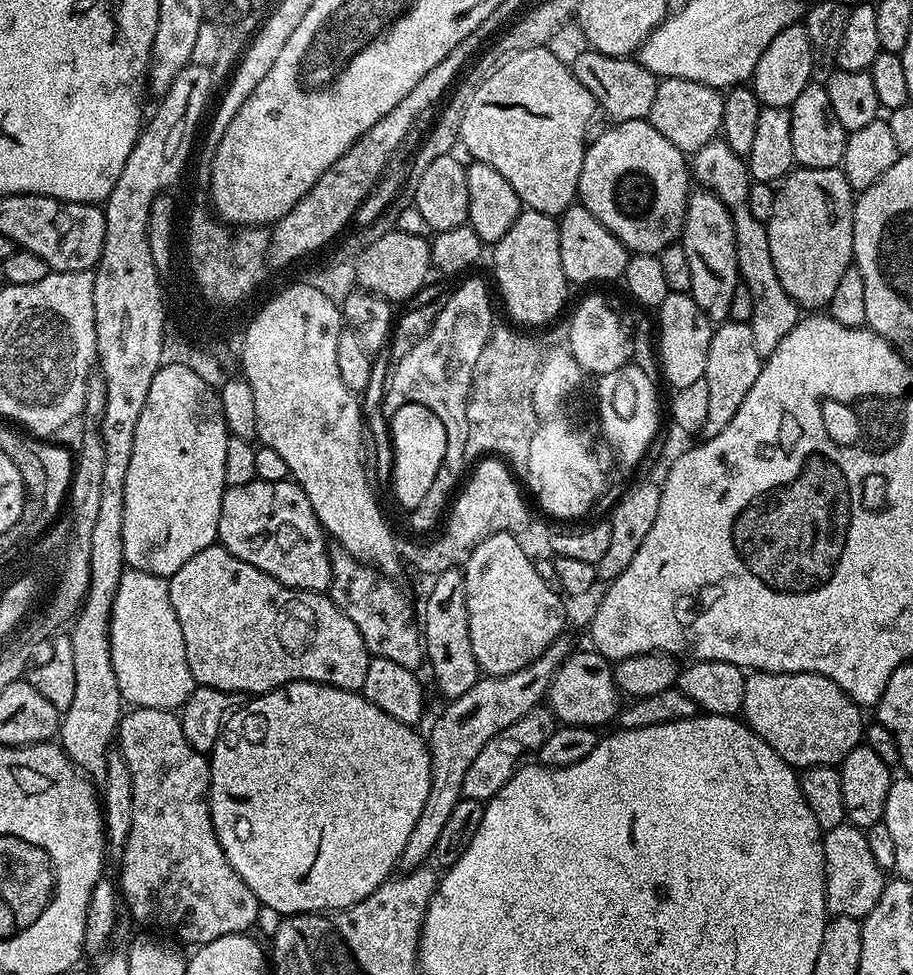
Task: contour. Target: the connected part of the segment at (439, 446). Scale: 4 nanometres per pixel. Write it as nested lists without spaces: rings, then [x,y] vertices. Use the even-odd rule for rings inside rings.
[[[403,405],[390,417],[392,430],[392,479],[390,487],[396,495],[397,505],[404,509],[408,504],[416,504],[424,492],[428,492],[428,484],[432,484],[432,476],[436,476],[436,464],[440,464],[440,456],[444,456],[444,428],[440,428],[440,420],[432,416],[432,412],[424,412],[424,408],[407,408]]]

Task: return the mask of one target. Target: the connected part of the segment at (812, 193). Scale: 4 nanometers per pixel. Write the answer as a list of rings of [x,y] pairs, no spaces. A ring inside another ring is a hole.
[[[801,168],[788,173],[779,185],[774,202],[774,214],[766,222],[770,238],[770,258],[774,258],[774,270],[778,270],[778,282],[782,282],[786,294],[804,310],[827,309],[830,298],[838,286],[842,274],[853,267],[852,210],[854,189],[848,184],[843,171],[835,168]]]

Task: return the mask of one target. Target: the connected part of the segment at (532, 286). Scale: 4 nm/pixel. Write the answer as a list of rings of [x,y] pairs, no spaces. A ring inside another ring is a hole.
[[[524,210],[491,249],[500,296],[509,314],[520,324],[548,324],[564,308],[570,281],[562,270],[559,233],[557,217]]]

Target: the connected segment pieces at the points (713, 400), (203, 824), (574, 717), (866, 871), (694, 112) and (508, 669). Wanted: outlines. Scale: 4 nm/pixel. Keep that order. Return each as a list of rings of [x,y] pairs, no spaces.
[[[728,320],[713,327],[703,378],[710,390],[710,403],[702,429],[703,439],[709,440],[714,438],[714,434],[722,434],[722,430],[726,430],[730,418],[738,414],[738,406],[742,406],[746,394],[750,394],[750,386],[754,386],[758,379],[761,363],[762,358],[754,347],[754,330],[751,323]]]
[[[133,707],[125,711],[120,717],[118,750],[126,758],[126,766],[130,766],[130,778],[134,778],[134,822],[118,856],[118,891],[127,915],[129,912],[138,923],[149,924],[149,929],[159,930],[177,941],[185,940],[191,946],[247,933],[248,927],[255,925],[261,902],[250,886],[238,878],[216,837],[212,809],[208,807],[209,757],[186,742],[179,715],[167,708]]]
[[[595,650],[573,651],[560,664],[554,674],[552,685],[548,687],[547,707],[560,724],[577,724],[587,728],[599,729],[600,724],[608,724],[617,719],[622,707],[622,693],[612,677],[613,665],[603,654]]]
[[[847,822],[827,829],[823,833],[824,841],[824,897],[832,916],[849,916],[860,920],[878,906],[882,890],[886,883],[885,869],[874,862],[870,854],[868,837],[861,829]]]
[[[670,76],[657,83],[654,103],[650,106],[647,121],[677,150],[685,154],[694,154],[721,135],[723,109],[724,97],[717,89],[702,82]]]
[[[499,532],[493,536],[487,536],[487,538],[470,553],[462,565],[464,585],[466,586],[466,610],[468,611],[468,625],[470,626],[470,646],[474,646],[474,658],[478,662],[481,673],[483,673],[484,676],[505,676],[506,674],[514,674],[518,670],[522,670],[522,666],[534,662],[548,649],[550,642],[557,640],[565,631],[563,604],[565,601],[562,599],[561,593],[557,591],[557,589],[551,588],[542,578],[542,574],[538,574],[533,557],[528,557],[527,550],[516,540],[519,539],[511,532]]]

